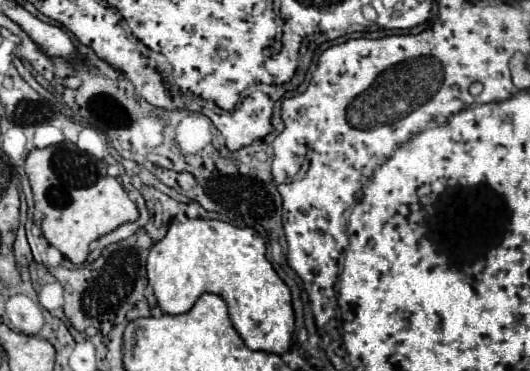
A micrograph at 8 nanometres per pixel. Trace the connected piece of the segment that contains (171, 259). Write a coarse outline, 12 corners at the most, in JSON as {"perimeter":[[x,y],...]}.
{"perimeter":[[173,222],[146,261],[165,314],[219,294],[251,350],[293,343],[253,228]]}

